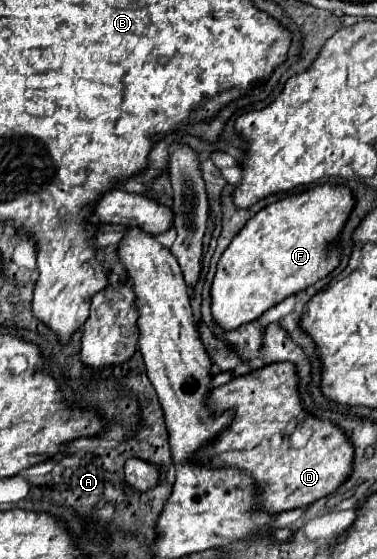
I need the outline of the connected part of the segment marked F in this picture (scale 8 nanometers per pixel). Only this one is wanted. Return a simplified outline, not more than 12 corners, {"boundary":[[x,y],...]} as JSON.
{"boundary":[[316,185],[260,209],[222,253],[224,331],[327,277],[354,199]]}

